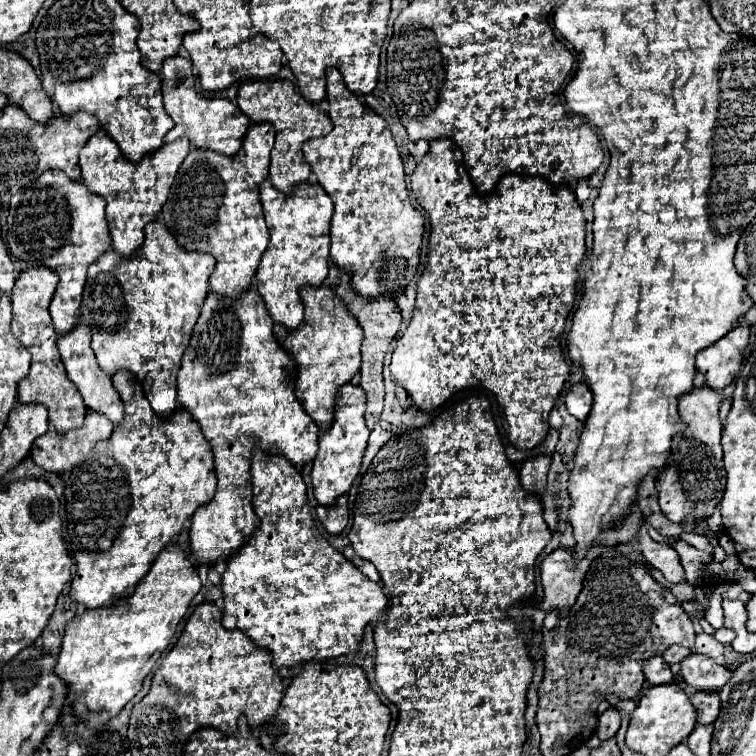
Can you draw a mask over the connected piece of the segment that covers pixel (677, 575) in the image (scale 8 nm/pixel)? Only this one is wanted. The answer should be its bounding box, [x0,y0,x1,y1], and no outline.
[638,518,686,584]

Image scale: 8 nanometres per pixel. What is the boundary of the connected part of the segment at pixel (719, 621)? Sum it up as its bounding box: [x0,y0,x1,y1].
[704,594,724,628]

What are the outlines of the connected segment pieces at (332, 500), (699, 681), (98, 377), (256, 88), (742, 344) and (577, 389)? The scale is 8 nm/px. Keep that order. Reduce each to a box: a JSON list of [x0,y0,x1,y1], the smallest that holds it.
[[312,384,370,506],[680,654,730,690],[58,324,124,424],[238,80,332,192],[696,324,750,390],[566,382,592,422]]

